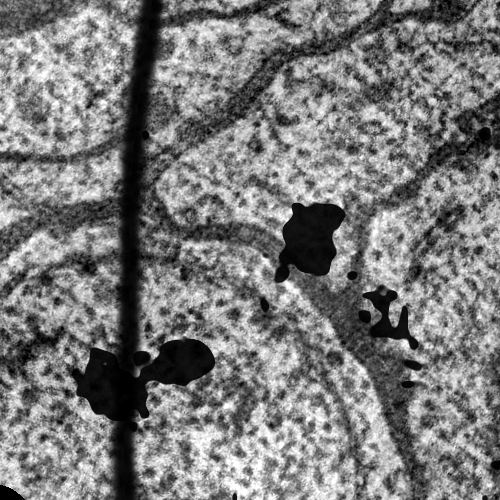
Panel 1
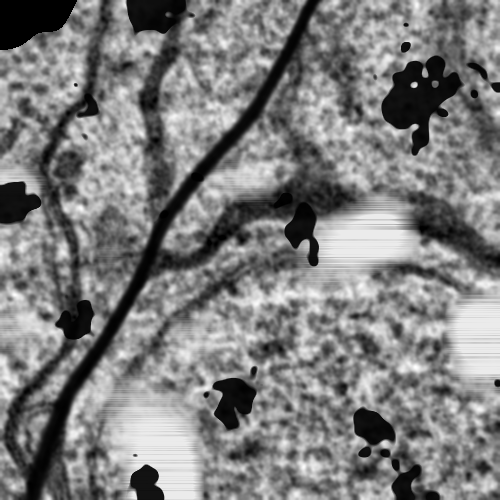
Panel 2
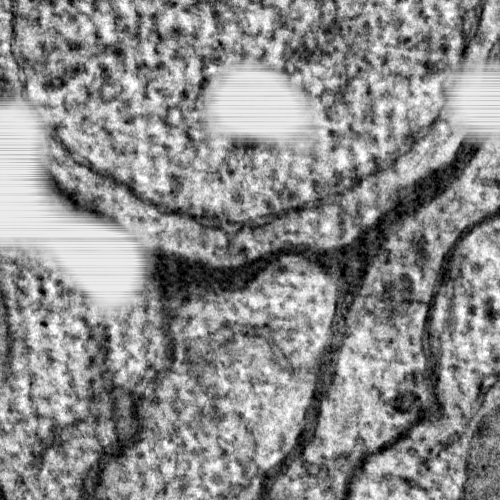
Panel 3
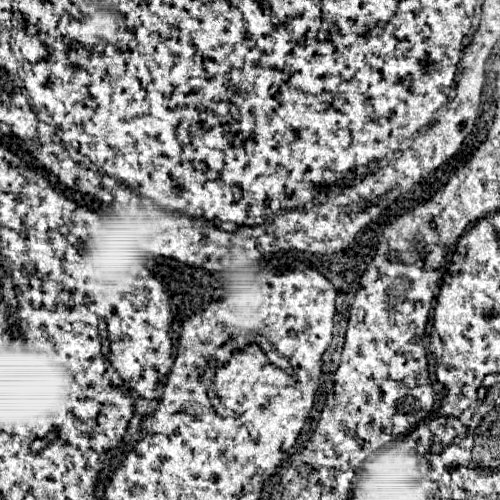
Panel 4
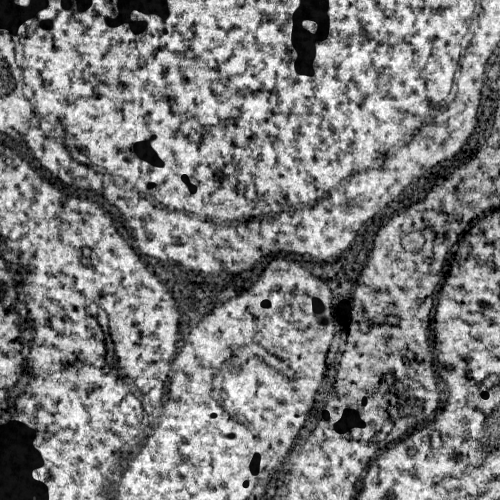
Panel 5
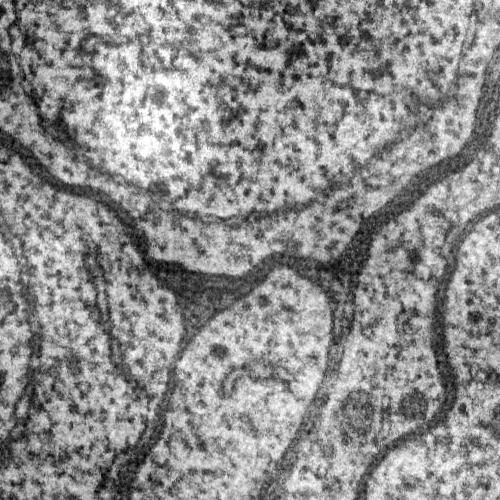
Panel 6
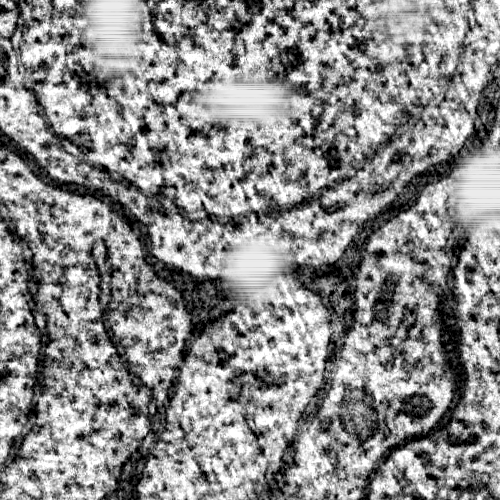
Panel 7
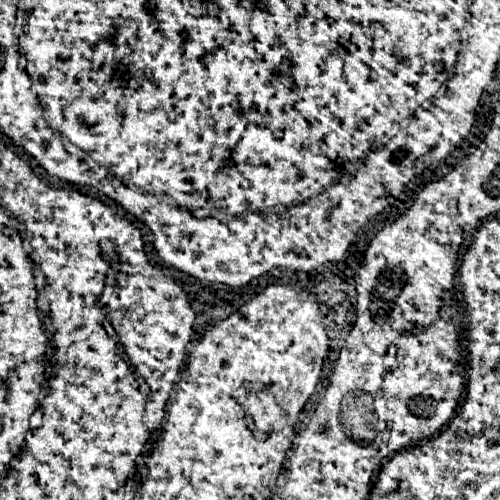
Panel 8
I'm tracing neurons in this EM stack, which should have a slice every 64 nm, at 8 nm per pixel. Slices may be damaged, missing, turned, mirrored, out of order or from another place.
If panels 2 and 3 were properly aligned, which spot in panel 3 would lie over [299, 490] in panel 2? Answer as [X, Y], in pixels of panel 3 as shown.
[277, 1]

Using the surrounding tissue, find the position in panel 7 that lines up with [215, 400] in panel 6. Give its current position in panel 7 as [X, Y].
[215, 400]

